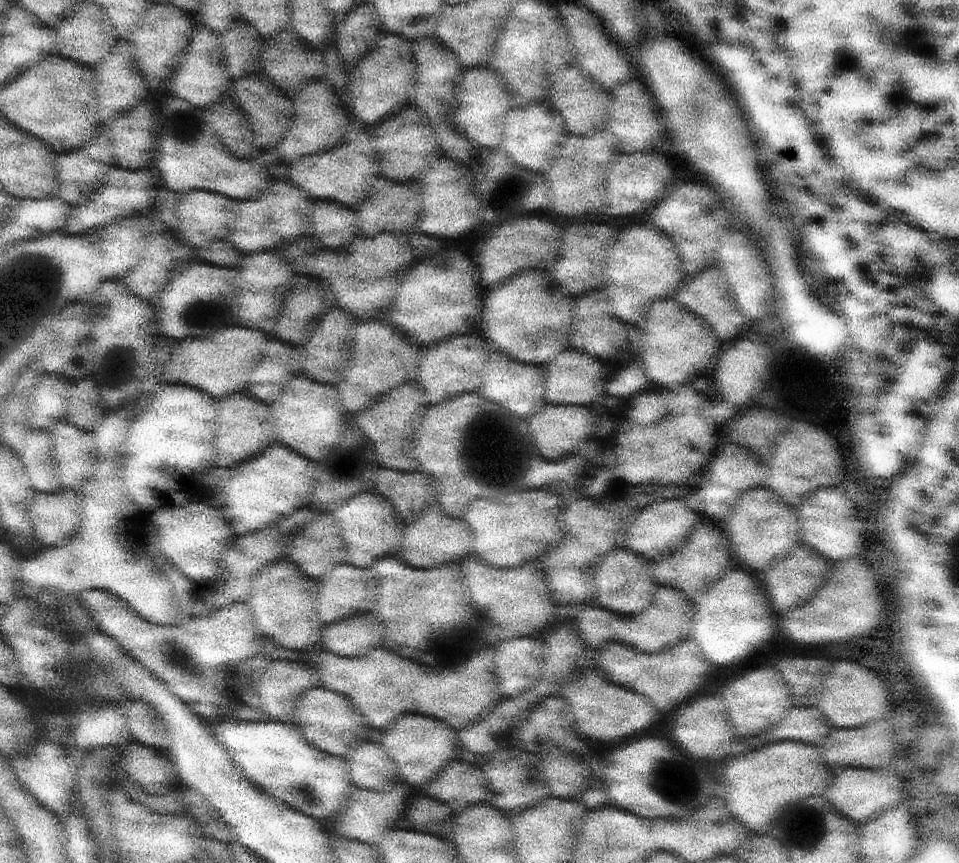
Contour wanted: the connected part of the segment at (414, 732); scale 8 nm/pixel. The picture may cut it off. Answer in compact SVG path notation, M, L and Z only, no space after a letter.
M404 714L392 729L383 730L385 733L380 745L396 764L400 777L408 784L420 788L438 778L444 766L449 761L460 758L462 746L458 744L459 735L443 720L424 715Z

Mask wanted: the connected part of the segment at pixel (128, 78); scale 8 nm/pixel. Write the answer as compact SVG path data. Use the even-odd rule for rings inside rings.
M118 38L116 46L112 48L110 55L106 56L106 83L98 86L98 104L100 106L100 121L104 122L104 129L112 126L120 116L124 116L132 110L134 104L141 102L142 98L150 96L146 94L144 80L136 68L136 49L130 42Z

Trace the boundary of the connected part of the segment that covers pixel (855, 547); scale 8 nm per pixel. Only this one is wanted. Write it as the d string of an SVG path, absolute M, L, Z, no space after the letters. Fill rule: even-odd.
M842 487L816 490L798 506L796 514L800 518L800 543L812 546L830 560L861 556L862 530L854 526L854 502L850 500L850 495L844 494Z

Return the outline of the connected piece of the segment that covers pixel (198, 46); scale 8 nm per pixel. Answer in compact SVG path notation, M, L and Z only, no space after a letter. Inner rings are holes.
M196 28L194 34L192 34L190 46L184 50L180 66L176 68L176 76L174 76L174 92L176 92L176 96L188 100L194 106L208 108L214 102L218 102L218 98L226 90L230 90L230 84L232 82L230 82L225 56L222 55L222 50L220 50L220 36L212 34L206 28ZM206 38L210 38L210 46L208 46ZM218 56L222 56L222 58L218 58Z

